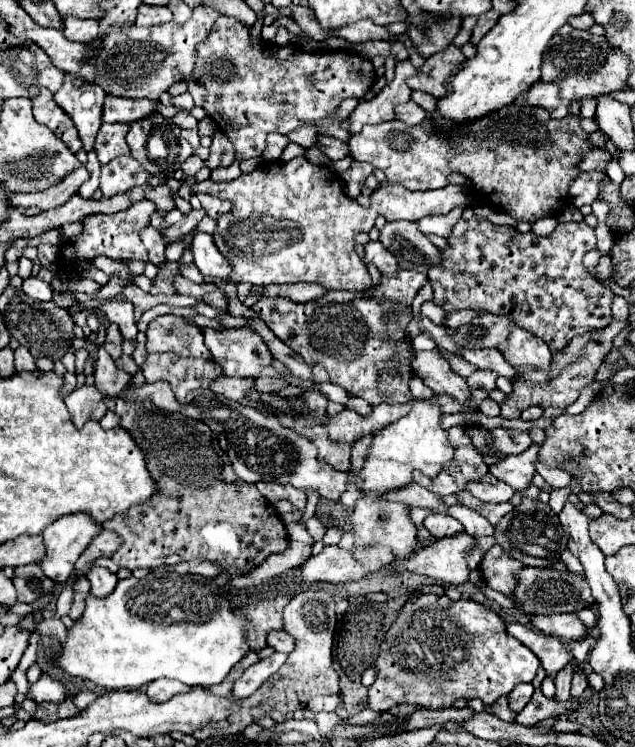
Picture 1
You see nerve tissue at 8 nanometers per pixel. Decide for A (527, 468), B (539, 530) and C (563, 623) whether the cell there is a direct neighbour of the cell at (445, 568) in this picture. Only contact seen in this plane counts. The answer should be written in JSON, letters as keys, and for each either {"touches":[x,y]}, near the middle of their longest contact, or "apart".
{"A":"apart","B":{"touches":[466,552]},"C":"apart"}

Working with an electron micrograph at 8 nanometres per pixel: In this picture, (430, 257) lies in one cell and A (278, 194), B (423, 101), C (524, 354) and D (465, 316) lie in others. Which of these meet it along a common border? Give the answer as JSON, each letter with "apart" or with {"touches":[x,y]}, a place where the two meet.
{"A":{"touches":[402,219]},"B":"apart","C":"apart","D":"apart"}

